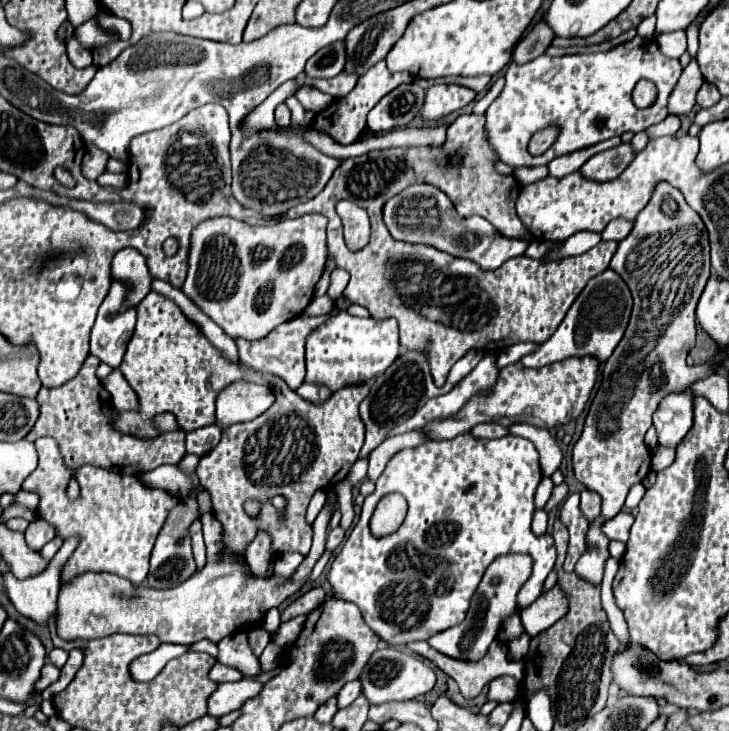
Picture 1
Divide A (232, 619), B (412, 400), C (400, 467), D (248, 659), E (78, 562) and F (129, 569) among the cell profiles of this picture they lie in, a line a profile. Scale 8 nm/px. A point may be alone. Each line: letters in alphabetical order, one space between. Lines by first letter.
A
B
C
D
E F

